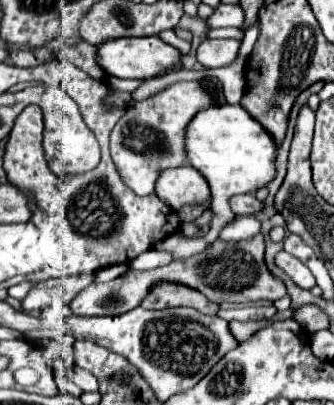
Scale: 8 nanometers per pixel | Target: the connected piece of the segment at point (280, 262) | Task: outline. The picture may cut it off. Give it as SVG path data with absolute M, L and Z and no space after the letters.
M282 250L282 252L276 254L274 262L276 262L276 266L278 266L280 270L284 270L284 272L292 278L292 282L294 282L296 286L300 286L300 288L304 288L304 290L310 290L310 288L316 284L312 272L310 272L296 256L292 256L292 254L288 254L288 252Z

